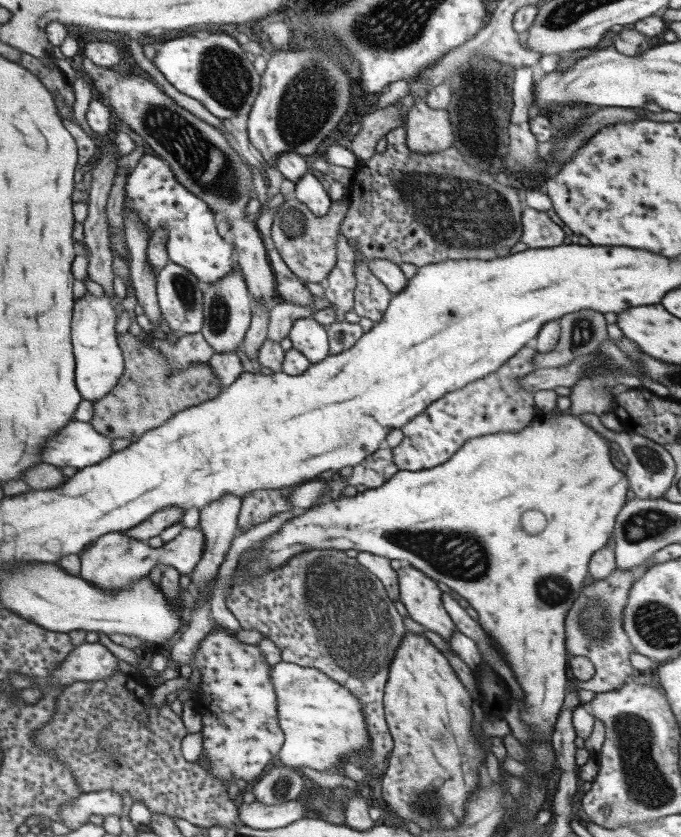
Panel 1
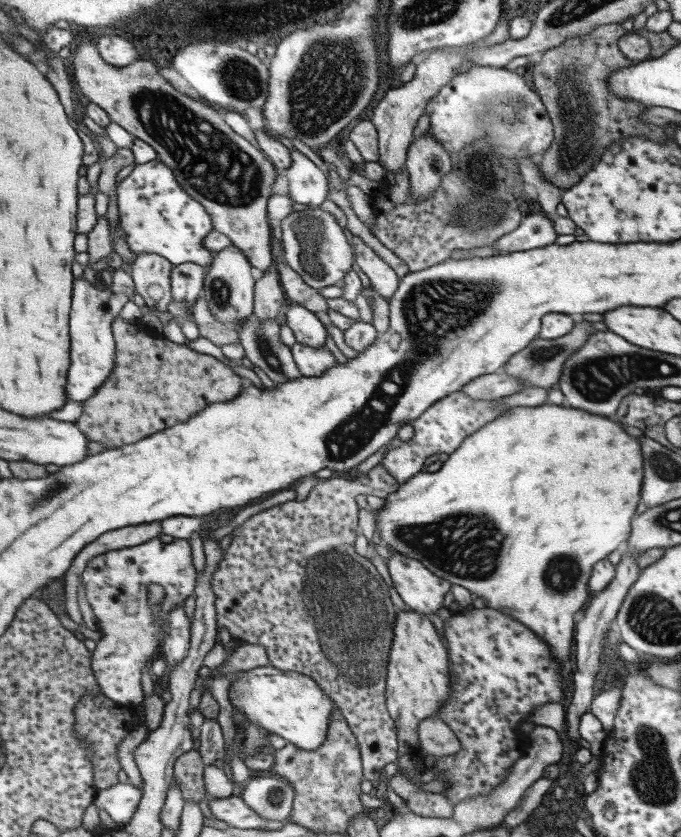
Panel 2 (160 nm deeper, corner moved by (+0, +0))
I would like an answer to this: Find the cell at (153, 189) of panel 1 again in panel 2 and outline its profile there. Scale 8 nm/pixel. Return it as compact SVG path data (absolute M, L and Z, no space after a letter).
M159 159L137 164L133 172L117 187L117 204L120 224L133 252L164 256L174 265L197 263L208 270L215 252L208 250L205 239L214 229L212 216L201 201L185 192L175 172Z

